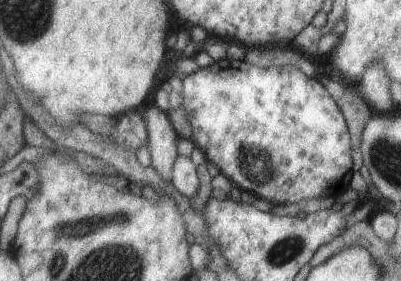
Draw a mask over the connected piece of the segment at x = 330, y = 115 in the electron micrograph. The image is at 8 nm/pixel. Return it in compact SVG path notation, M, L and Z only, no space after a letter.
M224 59L215 61L208 67L203 67L196 72L187 74L182 80L182 108L188 114L188 120L192 124L191 140L201 149L207 160L215 164L220 172L225 175L233 185L248 191L257 198L264 198L274 205L289 205L300 200L307 200L313 206L318 204L327 204L332 199L344 194L350 188L350 179L352 178L352 144L350 142L350 132L346 125L343 111L338 108L338 104L332 100L332 96L328 94L328 90L316 80L306 76L302 70L298 70L296 66L281 66L258 68L253 64L248 64L245 60Z

